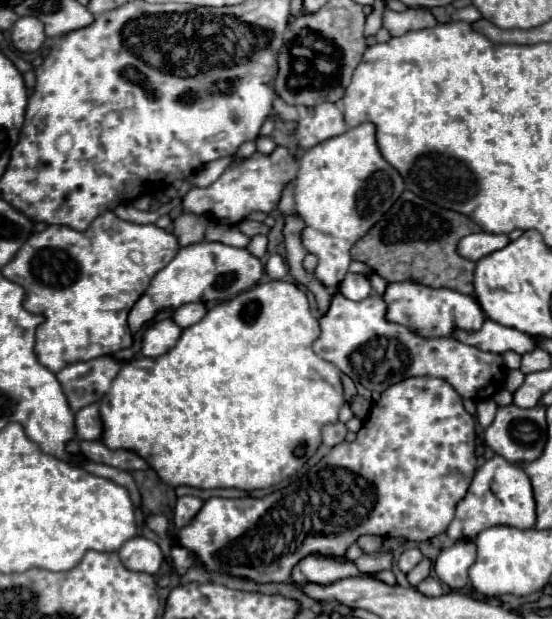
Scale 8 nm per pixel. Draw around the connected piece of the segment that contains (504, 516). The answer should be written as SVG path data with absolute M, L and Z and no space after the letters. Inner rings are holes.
M494 455L486 467L482 467L480 475L476 477L474 485L474 495L472 491L468 493L468 497L462 497L456 505L456 517L454 521L448 525L446 535L450 539L476 539L476 535L480 531L484 531L486 527L494 527L494 525L512 525L516 529L532 529L534 521L536 521L536 507L534 507L534 497L532 497L532 485L528 475L524 473L524 469L514 467L512 463L508 463L504 457ZM490 477L488 483L488 491L480 491L480 483L486 485L486 481L478 481Z

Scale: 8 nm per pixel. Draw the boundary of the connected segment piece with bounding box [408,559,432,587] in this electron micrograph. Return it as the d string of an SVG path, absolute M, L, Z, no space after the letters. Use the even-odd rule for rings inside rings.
M422 559L420 565L416 565L416 569L412 569L408 573L408 581L412 587L416 587L420 581L424 581L428 575L430 575L430 569L432 569L432 563L428 559Z

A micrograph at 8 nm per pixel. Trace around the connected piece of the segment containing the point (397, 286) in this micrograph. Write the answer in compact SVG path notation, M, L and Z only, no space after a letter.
M402 281L402 283L388 283L382 299L388 305L386 319L390 323L400 323L408 327L412 333L426 339L452 337L456 329L474 333L474 331L480 331L484 325L484 313L478 301L472 295L456 293L454 289L446 289L446 287L434 289L414 281Z

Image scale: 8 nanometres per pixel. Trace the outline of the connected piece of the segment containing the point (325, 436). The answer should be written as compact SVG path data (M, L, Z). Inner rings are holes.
M338 421L338 423L324 425L324 429L322 429L322 443L328 445L328 447L334 447L340 441L344 441L344 435L346 435L346 425L344 423Z

